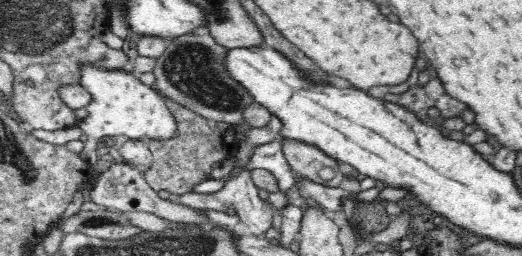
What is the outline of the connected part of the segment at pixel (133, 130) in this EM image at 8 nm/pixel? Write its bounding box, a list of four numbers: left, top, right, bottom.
[78,66,179,166]

